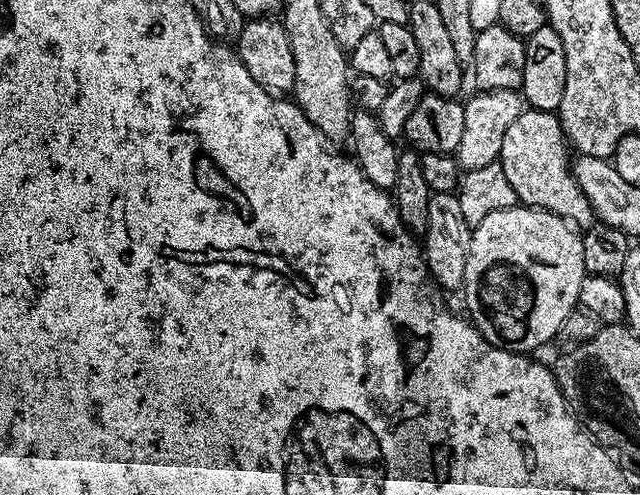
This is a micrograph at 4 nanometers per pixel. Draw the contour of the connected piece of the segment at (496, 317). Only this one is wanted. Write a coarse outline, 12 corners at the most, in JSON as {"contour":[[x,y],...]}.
{"contour":[[520,203],[472,226],[468,320],[532,354],[578,308],[582,234]]}

